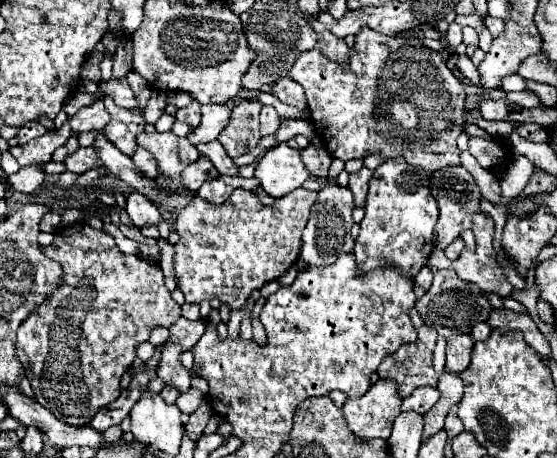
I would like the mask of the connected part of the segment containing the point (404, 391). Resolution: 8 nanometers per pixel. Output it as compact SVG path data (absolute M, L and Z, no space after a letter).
M421 326L417 332L419 338L413 344L401 346L377 368L379 378L397 382L397 392L401 398L407 398L419 386L437 388L437 372L431 364L437 332L427 326Z

